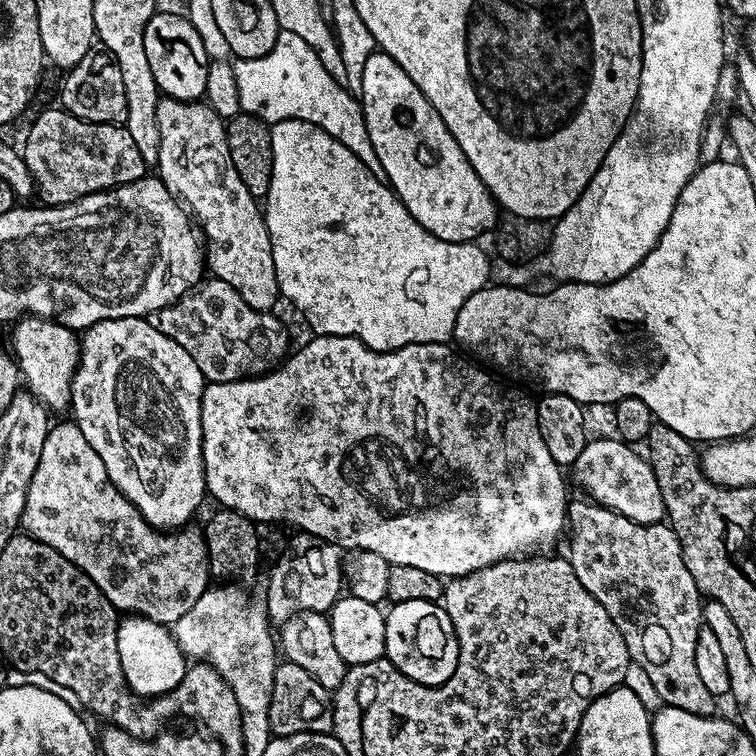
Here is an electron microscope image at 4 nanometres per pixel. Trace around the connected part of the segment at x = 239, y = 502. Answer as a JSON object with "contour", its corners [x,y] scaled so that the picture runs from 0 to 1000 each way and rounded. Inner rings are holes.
{"contour":[[[414,443],[411,448],[409,455],[399,456],[393,466],[390,462],[358,492],[321,503],[271,507],[267,521],[270,644],[274,655],[287,661],[284,665],[290,671],[313,676],[345,694],[372,688],[376,693],[388,693],[388,700],[446,720],[452,728],[491,728],[493,733],[511,738],[513,746],[549,749],[553,754],[563,754],[563,759],[583,765],[615,762],[665,741],[702,737],[708,725],[733,718],[741,702],[747,702],[754,652],[746,647],[742,615],[728,606],[728,595],[722,595],[722,585],[717,585],[706,529],[688,519],[672,520],[659,504],[651,503],[648,493],[639,492],[646,489],[628,480],[618,481],[612,476],[615,472],[607,464],[597,466],[593,455],[544,455],[520,466],[497,466],[462,444]],[[476,656],[505,656],[505,683],[511,688],[500,685],[484,664],[479,664],[479,677],[466,685],[468,677],[463,669],[474,667],[474,661],[479,661]],[[519,656],[526,656],[524,704],[519,704]]]}

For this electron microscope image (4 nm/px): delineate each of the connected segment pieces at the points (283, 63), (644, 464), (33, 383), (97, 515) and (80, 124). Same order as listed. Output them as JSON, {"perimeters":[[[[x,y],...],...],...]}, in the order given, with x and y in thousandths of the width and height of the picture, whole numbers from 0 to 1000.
{"perimeters":[[[[370,41],[362,61],[351,74],[313,78],[307,90],[313,106],[317,148],[328,148],[356,167],[374,159],[410,161],[431,172],[437,183],[447,183],[458,198],[471,205],[474,214],[483,217],[496,233],[507,234],[508,226],[500,214],[500,204],[495,204],[495,193],[484,172],[481,143],[475,131],[456,112],[437,103],[421,71],[415,71],[415,66],[410,66],[394,45]]],[[[819,579],[810,582],[779,581],[778,587],[765,601],[759,623],[762,635],[774,646],[776,660],[823,680],[845,693],[872,693],[880,687],[876,648],[870,646],[870,632],[851,602],[841,599],[835,587]]],[[[34,418],[20,425],[13,464],[26,487],[36,517],[49,524],[58,538],[79,545],[95,533],[95,501],[106,481],[106,450],[102,440],[69,421]]],[[[99,558],[89,560],[90,561],[70,560],[67,565],[65,565],[63,578],[56,590],[56,606],[50,606],[50,622],[45,622],[45,632],[40,632],[40,648],[34,653],[34,669],[26,687],[30,702],[36,705],[36,708],[45,710],[50,717],[56,717],[61,722],[77,728],[77,733],[82,733],[93,743],[98,743],[98,749],[103,749],[108,753],[130,775],[130,780],[135,780],[135,786],[140,786],[140,791],[146,791],[146,796],[160,811],[179,812],[209,823],[210,825],[226,828],[234,823],[235,817],[241,817],[241,815],[257,802],[257,796],[265,792],[269,783],[275,779],[278,774],[274,717],[270,712],[269,702],[266,702],[263,697],[254,698],[255,696],[245,696],[237,701],[201,698],[190,689],[185,676],[161,655],[156,648],[156,643],[151,643],[151,638],[146,638],[140,616],[135,611],[135,606],[130,606],[124,590],[119,590],[119,585],[114,585],[114,574],[108,574],[108,569]]],[[[78,140],[61,144],[38,167],[29,205],[44,245],[58,258],[57,269],[63,272],[93,270],[120,254],[189,238],[193,231],[193,213],[168,169],[157,163],[120,164],[98,156]]]]}

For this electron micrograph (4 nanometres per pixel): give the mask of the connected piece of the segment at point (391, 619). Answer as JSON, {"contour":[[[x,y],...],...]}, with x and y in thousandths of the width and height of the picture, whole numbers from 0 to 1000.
{"contour":[[[574,794],[526,796],[512,806],[508,868],[537,897],[575,907],[598,896],[606,876],[606,844],[586,798]]]}

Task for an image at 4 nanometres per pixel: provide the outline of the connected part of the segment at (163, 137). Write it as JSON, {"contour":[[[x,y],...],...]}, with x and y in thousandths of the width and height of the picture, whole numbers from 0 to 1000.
{"contour":[[[217,127],[209,135],[206,151],[212,197],[205,216],[212,217],[210,237],[216,238],[229,259],[242,266],[247,279],[257,287],[272,319],[272,349],[279,364],[310,378],[310,384],[320,389],[320,394],[332,407],[340,407],[344,413],[364,409],[365,397],[368,398],[370,392],[370,380],[362,357],[357,310],[340,261],[333,259],[331,251],[325,251],[320,235],[315,235],[315,230],[304,220],[307,210],[302,202],[302,172],[298,160],[274,136],[231,132],[224,127]]]}

